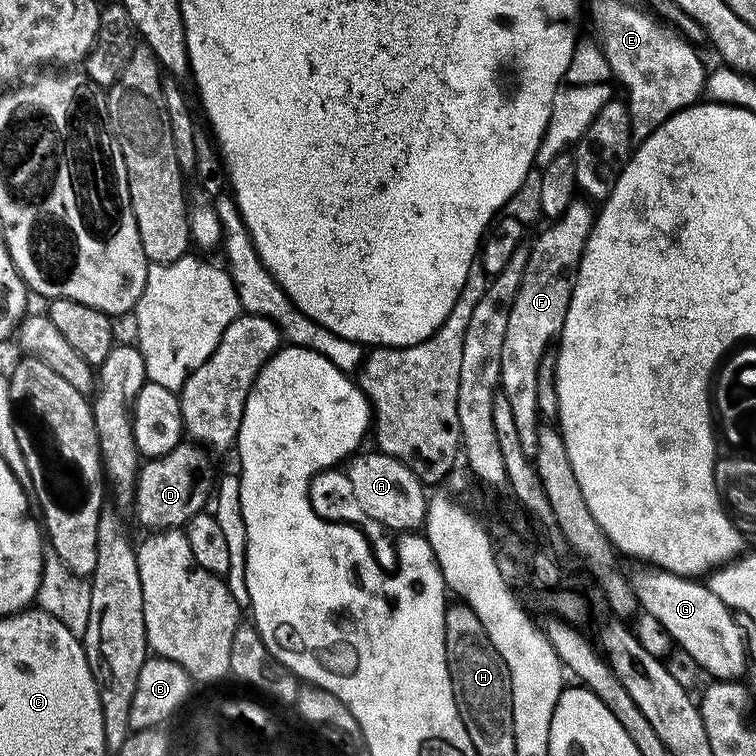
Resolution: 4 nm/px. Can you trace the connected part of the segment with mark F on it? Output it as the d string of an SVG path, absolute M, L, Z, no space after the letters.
M576 198L570 206L566 206L557 220L547 225L549 228L537 234L536 241L528 248L528 265L522 286L518 286L518 298L514 298L514 310L510 310L510 319L506 325L506 338L502 341L499 391L506 402L510 402L518 439L522 441L522 450L526 450L530 457L535 457L538 450L538 430L542 423L542 413L538 406L538 366L546 350L553 347L564 328L572 285L576 283L576 271L580 269L580 259L592 233L593 219L593 205L587 199Z

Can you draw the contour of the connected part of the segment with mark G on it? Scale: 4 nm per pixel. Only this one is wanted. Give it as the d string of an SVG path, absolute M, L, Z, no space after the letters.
M640 566L636 573L632 572L630 579L632 589L636 591L636 599L639 607L644 608L668 631L668 636L701 668L709 672L716 680L739 681L744 671L750 664L744 632L736 624L736 617L732 609L728 608L718 594L714 594L708 588L707 583L696 578L678 576L673 572L661 572L652 566Z

